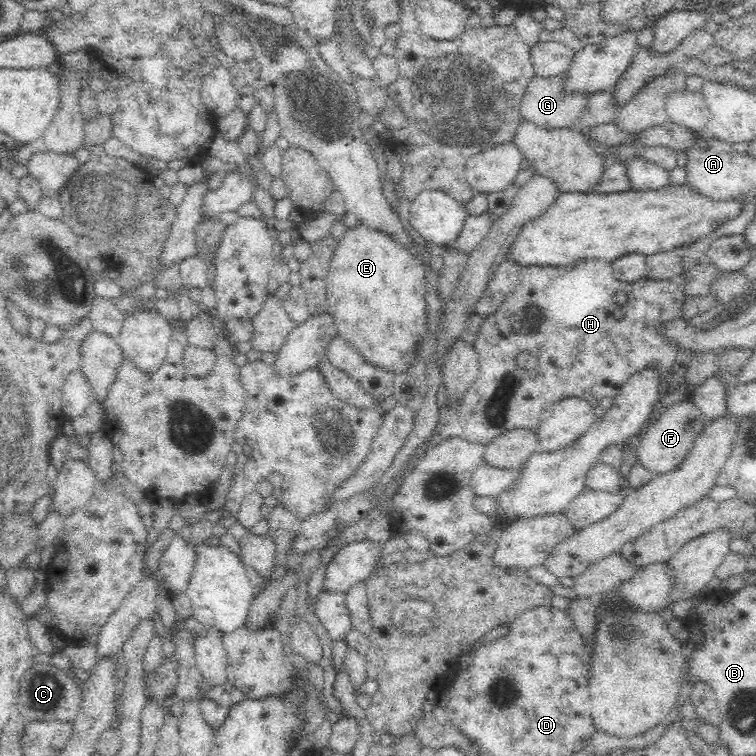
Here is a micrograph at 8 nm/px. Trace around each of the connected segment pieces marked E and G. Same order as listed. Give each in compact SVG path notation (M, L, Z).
M358 222L338 239L338 246L329 264L326 278L327 305L338 336L356 347L366 361L398 374L417 359L417 348L426 332L426 279L422 261L411 250L401 246L396 238L382 230L372 230Z
M566 74L552 76L552 78L538 78L534 76L528 84L528 91L525 93L521 105L523 120L536 124L542 129L560 129L573 127L578 118L586 111L589 104L589 96L584 92L567 92L564 82Z

